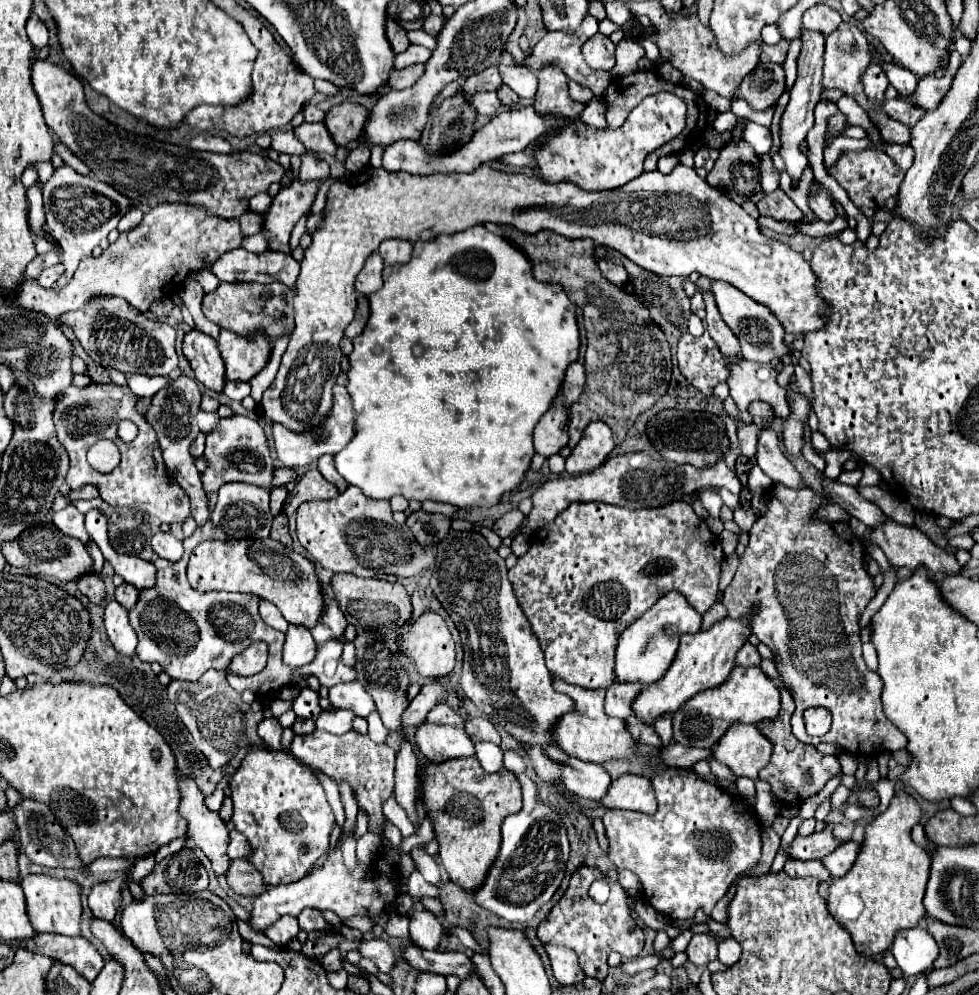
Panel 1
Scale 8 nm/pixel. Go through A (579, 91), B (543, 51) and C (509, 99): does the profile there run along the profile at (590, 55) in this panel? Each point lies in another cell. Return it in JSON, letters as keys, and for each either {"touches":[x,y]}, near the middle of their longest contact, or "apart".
{"A":"apart","B":{"touches":[585,60]},"C":"apart"}

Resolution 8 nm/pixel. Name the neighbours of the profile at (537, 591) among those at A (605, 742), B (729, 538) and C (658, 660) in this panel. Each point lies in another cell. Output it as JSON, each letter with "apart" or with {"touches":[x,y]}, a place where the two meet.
{"A":{"touches":[578,685]},"B":{"touches":[721,547]},"C":{"touches":[641,615]}}

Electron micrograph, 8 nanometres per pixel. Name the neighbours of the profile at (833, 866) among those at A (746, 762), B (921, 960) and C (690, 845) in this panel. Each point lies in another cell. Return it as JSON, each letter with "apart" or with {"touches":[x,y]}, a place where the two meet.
{"A":"apart","B":"apart","C":"apart"}

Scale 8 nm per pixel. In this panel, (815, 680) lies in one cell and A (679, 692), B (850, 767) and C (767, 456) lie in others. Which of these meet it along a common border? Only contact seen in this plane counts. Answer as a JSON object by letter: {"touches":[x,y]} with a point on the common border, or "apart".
{"A":{"touches":[742,618]},"B":{"touches":[849,752]},"C":{"touches":[788,486]}}

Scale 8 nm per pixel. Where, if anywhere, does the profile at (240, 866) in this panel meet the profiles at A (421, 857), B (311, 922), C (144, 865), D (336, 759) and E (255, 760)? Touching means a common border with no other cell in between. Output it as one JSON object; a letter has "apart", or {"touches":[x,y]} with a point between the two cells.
{"A":"apart","B":"apart","C":"apart","D":"apart","E":{"touches":[258,870]}}

